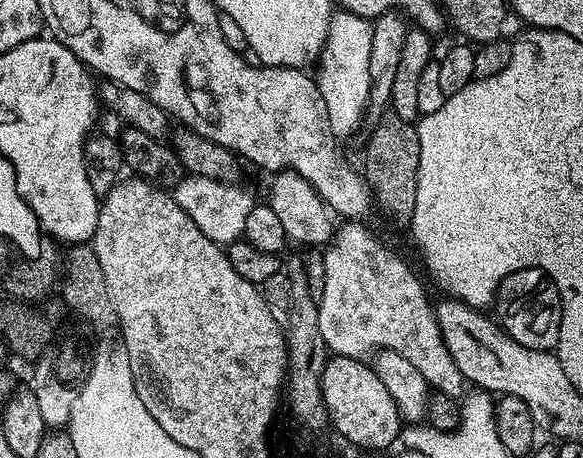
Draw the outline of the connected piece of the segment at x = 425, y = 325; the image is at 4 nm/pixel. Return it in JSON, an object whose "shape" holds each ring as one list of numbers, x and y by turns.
{"shape":[[346,220,335,229,332,244,320,258,317,300,320,333,331,355,362,358,366,353,394,350,412,360,438,392,457,400,463,397,464,379,442,339,435,303,430,303,409,264,393,254,366,224]]}

